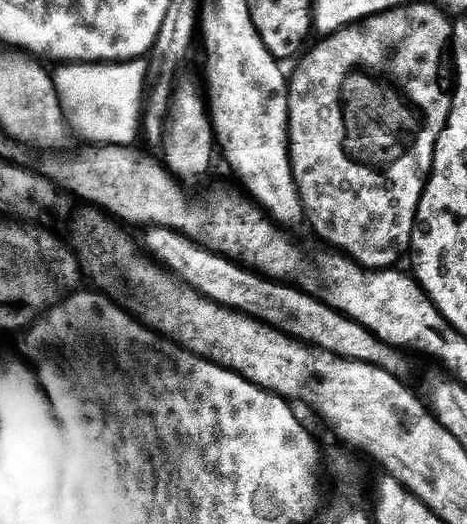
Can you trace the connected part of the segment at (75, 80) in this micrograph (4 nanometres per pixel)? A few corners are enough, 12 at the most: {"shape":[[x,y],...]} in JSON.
{"shape":[[149,62],[70,63],[58,96],[101,145],[139,137]]}

